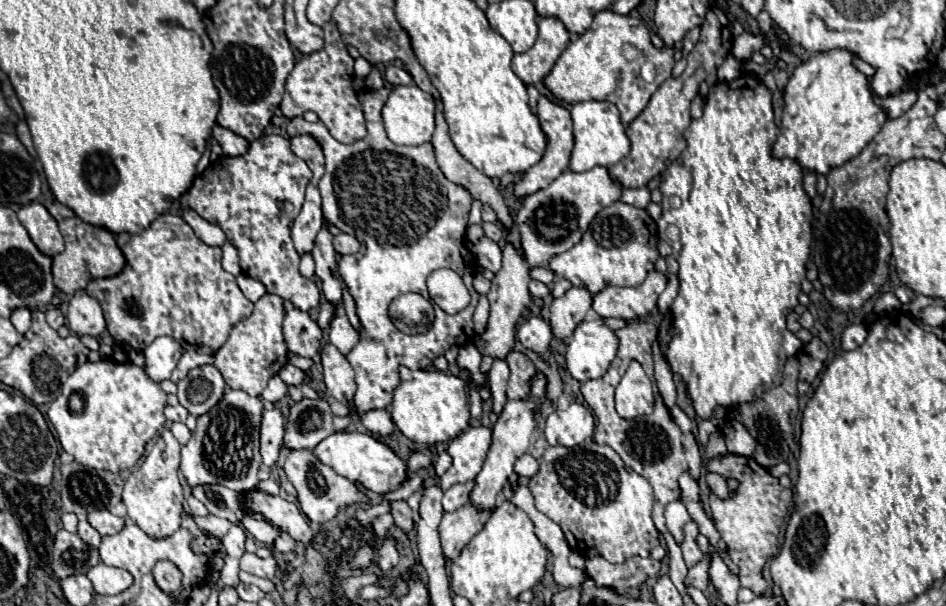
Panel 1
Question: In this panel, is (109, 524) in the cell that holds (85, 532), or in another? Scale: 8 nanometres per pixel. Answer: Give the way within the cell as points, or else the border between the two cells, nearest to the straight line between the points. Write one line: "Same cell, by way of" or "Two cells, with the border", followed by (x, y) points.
Two cells, with the border (86, 518), (88, 519), (88, 522), (92, 524), (92, 526), (96, 528), (96, 530), (103, 537)

